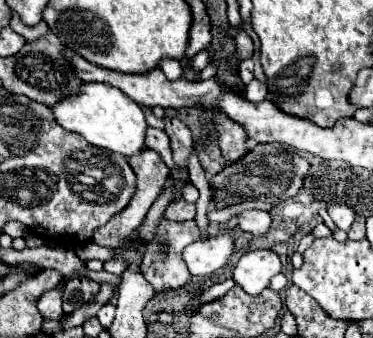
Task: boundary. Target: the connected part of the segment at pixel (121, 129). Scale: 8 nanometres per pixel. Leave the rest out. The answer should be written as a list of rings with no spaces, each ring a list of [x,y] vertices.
[[[84,83],[80,95],[66,97],[58,105],[54,105],[52,111],[56,115],[56,121],[64,125],[64,129],[80,133],[90,145],[122,153],[126,159],[146,149],[148,123],[142,107],[126,93],[108,83]]]

